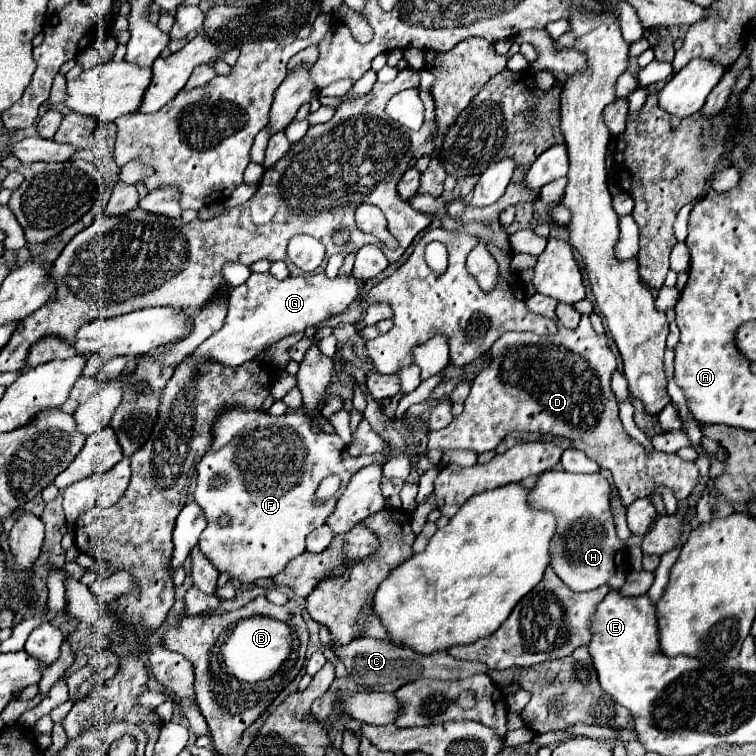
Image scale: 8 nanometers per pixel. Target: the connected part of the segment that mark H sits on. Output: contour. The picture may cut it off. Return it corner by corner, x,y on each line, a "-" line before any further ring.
552,469
540,475
528,497
532,507
552,511
558,519
556,533
550,541
550,567
574,591
592,591
600,585
620,589
626,583
628,563
624,545
616,535
610,493
612,487
600,473
566,473
564,469

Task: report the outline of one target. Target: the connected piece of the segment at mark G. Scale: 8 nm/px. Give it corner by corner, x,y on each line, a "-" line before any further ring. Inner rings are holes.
252,273
246,283
232,289
228,299
228,315
222,329
204,341
194,355
214,359
228,367
238,367
256,359
272,343
308,327
316,327
332,315
340,315
354,299
362,295
364,285
366,283
356,279
352,273
336,279
326,277
326,273
318,273
308,277
288,277
282,281
270,273

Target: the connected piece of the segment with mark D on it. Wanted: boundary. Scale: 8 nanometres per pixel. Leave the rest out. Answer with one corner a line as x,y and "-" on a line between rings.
588,315
582,317
576,329
566,329
558,325
556,335
538,335
538,337
502,335
490,347
490,357
492,361
488,369
484,369
472,383
472,391
464,403
464,411
456,415
448,427
428,433
430,449
470,449
474,453
484,453
496,449
496,445
512,431
530,431
530,433
538,431
572,439
572,447
584,451
600,467
610,469
624,507
628,507
640,497
648,497
650,493
654,493
656,483
670,487
678,501
686,499
698,485
700,471
696,463
682,461
676,453
668,455
654,451
648,457
642,445
632,441
632,437
624,431
622,421
618,417
618,403
610,389
610,381
616,371
616,357
608,347
606,335
594,333

